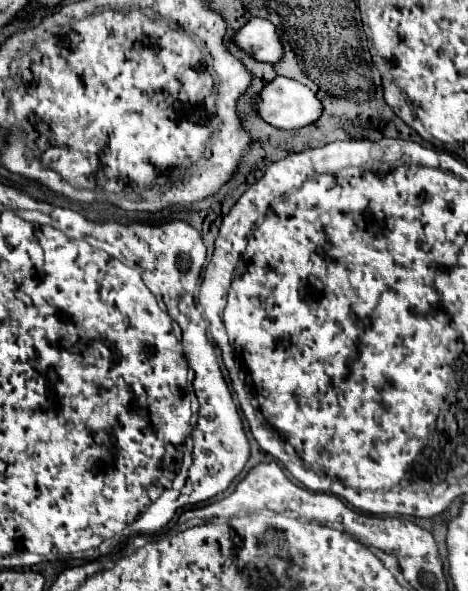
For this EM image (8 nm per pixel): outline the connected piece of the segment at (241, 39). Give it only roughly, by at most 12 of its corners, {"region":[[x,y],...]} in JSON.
{"region":[[253,18],[233,44],[259,62],[279,62],[281,40],[269,20]]}

